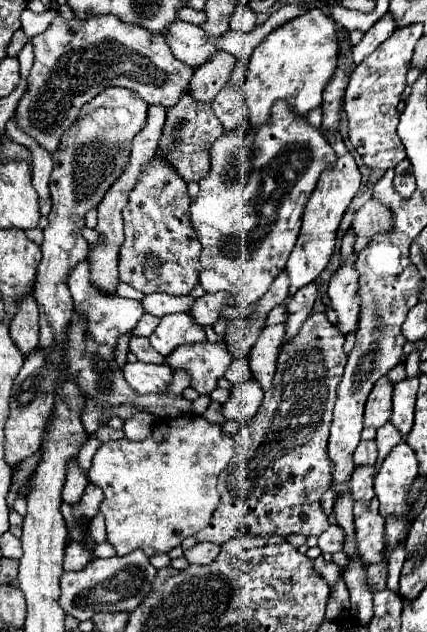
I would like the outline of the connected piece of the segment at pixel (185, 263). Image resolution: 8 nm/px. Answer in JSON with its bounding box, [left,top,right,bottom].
[119,157,201,295]

